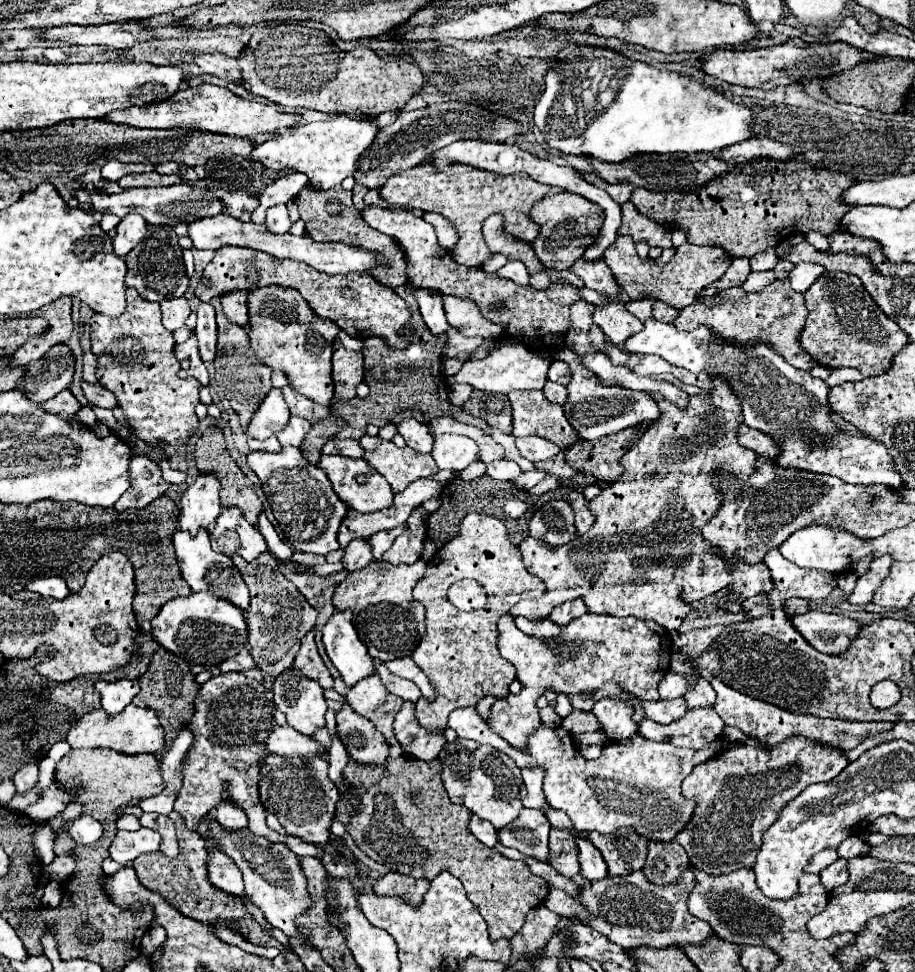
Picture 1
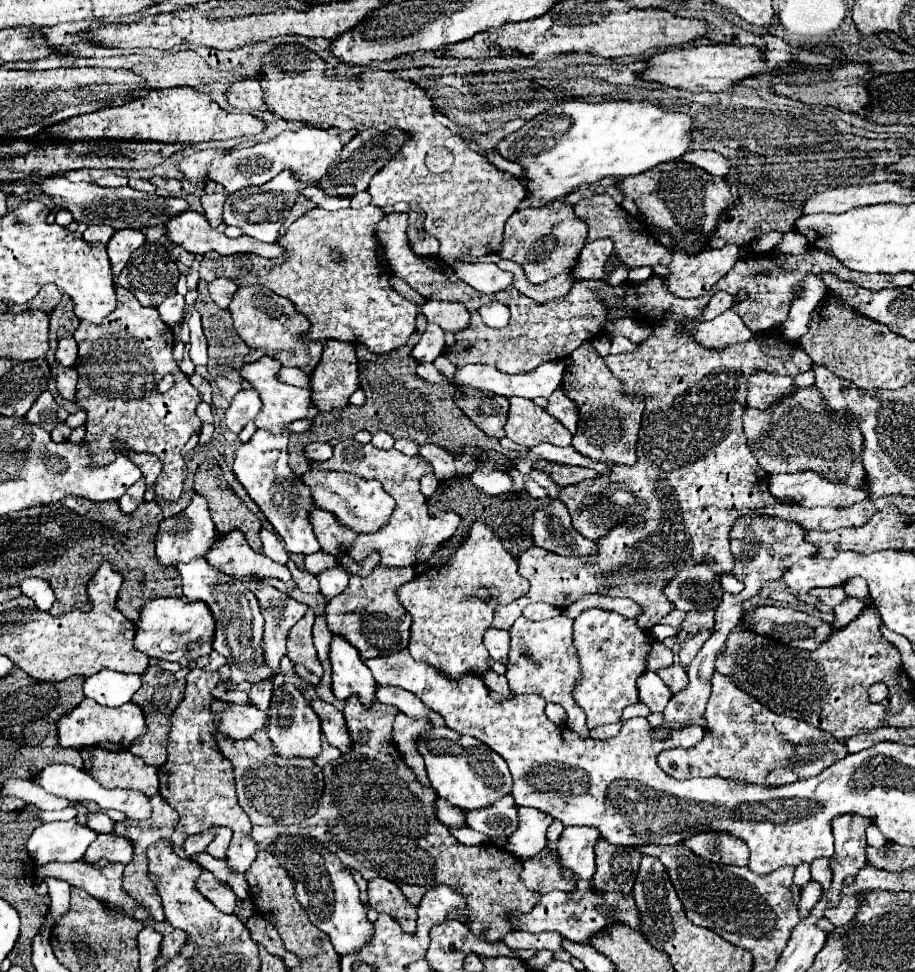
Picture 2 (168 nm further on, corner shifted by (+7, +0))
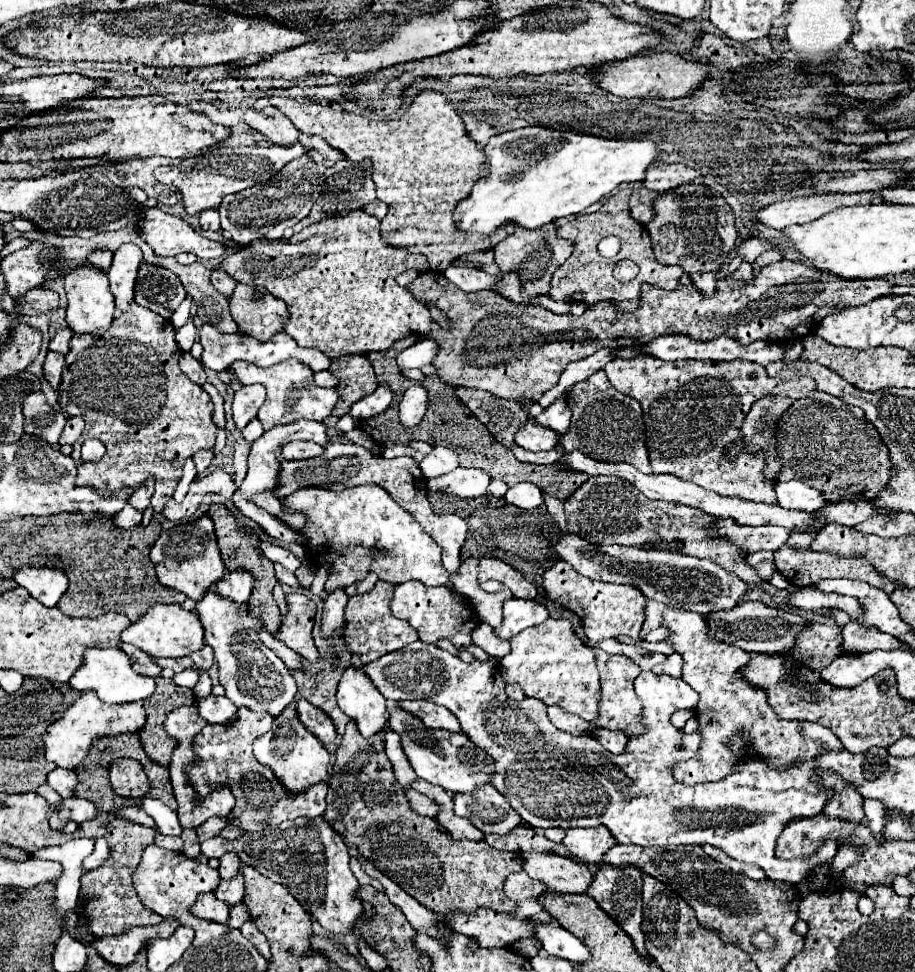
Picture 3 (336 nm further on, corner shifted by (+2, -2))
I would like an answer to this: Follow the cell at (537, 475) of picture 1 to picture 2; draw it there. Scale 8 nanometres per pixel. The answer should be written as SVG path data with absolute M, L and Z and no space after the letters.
M475 469L467 477L477 489L481 489L485 493L505 493L505 491L509 491L509 487L513 483L513 477L507 473L501 473L501 471L493 471L493 473L485 475L483 471Z

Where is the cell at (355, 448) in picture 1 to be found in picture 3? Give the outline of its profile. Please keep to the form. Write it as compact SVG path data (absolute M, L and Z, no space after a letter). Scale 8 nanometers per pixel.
M294 441L294 443L288 443L282 447L282 455L284 459L312 459L312 457L318 457L320 453L324 451L322 445L318 443L310 443L310 441Z

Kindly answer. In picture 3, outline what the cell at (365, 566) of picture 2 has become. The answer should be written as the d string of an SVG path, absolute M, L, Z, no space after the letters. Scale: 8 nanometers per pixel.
M368 573L366 575L366 579L362 579L362 581L356 581L352 587L348 585L344 591L348 593L348 595L356 595L356 593L366 593L366 591L370 591L372 587L374 587L374 583L378 581L378 577L374 575L374 573Z

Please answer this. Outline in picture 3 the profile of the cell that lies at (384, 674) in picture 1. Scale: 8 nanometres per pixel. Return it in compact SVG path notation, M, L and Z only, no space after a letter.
M398 701L396 705L400 709L406 709L408 713L414 713L414 717L418 717L426 727L460 731L458 719L440 705L434 705L430 701Z

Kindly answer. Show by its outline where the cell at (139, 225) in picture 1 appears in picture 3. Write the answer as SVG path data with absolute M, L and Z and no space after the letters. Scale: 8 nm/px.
M124 243L114 253L108 277L110 277L110 291L114 293L116 307L120 311L126 311L128 303L134 299L134 281L140 263L142 263L142 251L134 243Z

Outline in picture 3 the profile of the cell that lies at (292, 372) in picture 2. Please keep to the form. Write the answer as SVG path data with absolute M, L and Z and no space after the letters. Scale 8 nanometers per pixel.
M318 371L318 373L314 373L314 385L318 385L318 387L334 387L336 383L338 383L336 377L330 375L328 371Z

